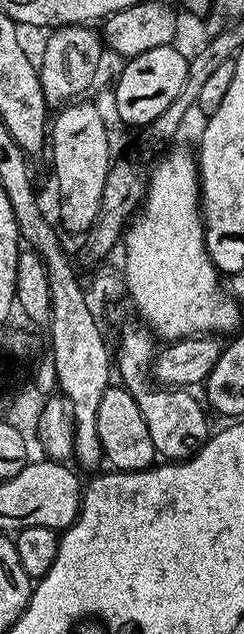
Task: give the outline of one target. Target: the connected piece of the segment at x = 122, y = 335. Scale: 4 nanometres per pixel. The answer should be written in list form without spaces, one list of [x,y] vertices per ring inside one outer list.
[[[134,321],[135,323],[127,323],[119,331],[119,344],[113,347],[113,363],[117,368],[117,375],[121,378],[121,386],[128,391],[133,397],[133,401],[137,401],[137,405],[141,409],[141,417],[145,417],[145,426],[149,429],[149,437],[153,437],[153,449],[156,456],[160,460],[166,462],[186,462],[207,442],[211,428],[207,423],[205,415],[206,410],[192,396],[190,390],[184,388],[166,388],[156,385],[152,378],[152,363],[155,362],[157,354],[157,339],[154,334],[142,322]]]

